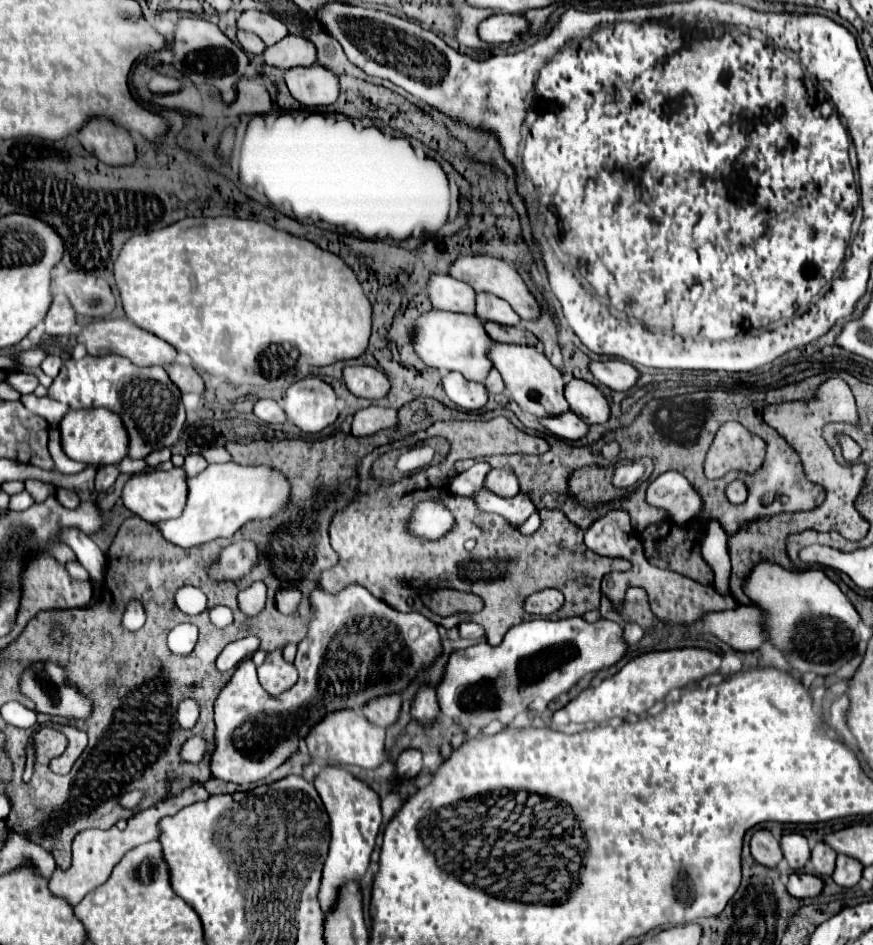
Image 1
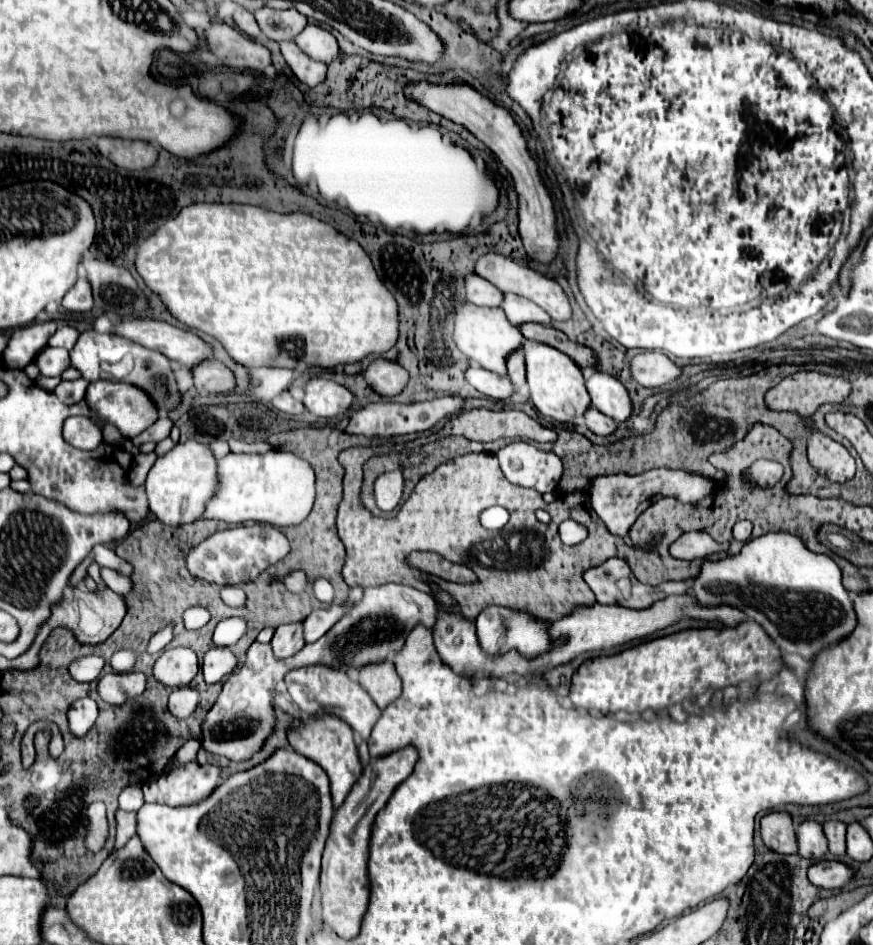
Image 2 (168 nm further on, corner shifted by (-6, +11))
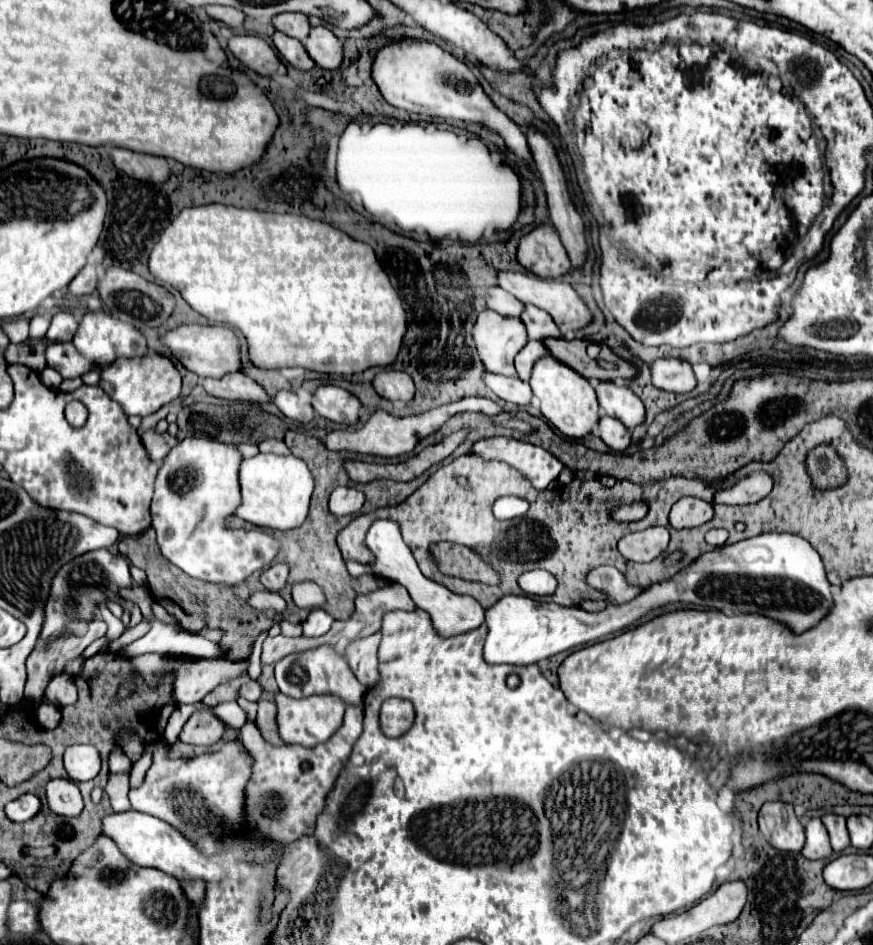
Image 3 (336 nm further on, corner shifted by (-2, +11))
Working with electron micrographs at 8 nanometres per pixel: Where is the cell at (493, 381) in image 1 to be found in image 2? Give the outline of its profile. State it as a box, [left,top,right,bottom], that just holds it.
[507,349,525,387]

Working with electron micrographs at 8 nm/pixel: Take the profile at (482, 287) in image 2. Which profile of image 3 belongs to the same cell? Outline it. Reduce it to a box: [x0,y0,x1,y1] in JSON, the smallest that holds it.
[485,287,523,317]

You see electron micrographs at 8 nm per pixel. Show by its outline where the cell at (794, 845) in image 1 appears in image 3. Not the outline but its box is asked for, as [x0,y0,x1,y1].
[801,819,833,859]

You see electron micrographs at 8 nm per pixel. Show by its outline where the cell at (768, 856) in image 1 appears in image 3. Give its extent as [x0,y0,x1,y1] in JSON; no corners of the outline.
[759,803,805,851]

